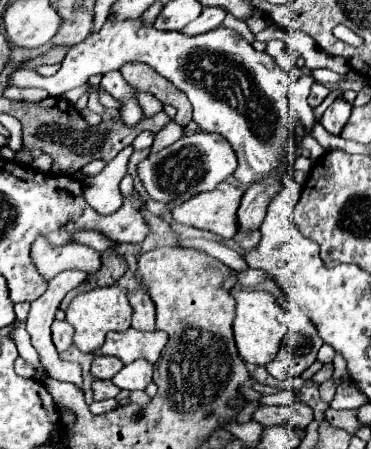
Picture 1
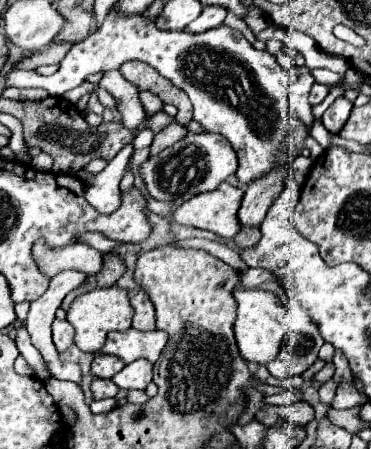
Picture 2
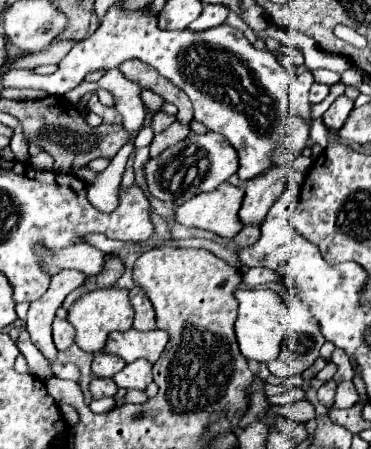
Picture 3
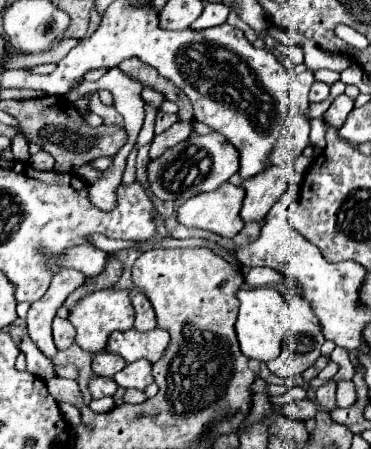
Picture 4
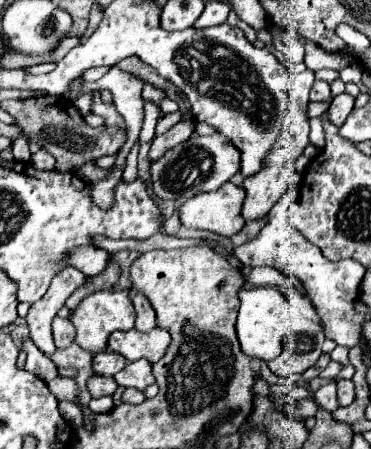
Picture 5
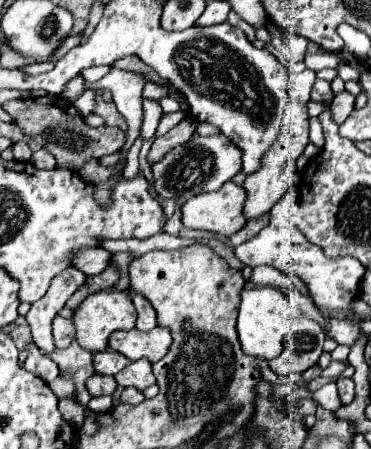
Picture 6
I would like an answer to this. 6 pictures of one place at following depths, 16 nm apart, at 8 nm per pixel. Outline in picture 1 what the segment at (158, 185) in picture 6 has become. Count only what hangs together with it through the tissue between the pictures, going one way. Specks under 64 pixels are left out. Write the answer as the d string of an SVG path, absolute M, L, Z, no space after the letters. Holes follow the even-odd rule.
M206 132L184 134L180 140L166 146L164 150L150 152L150 156L136 166L138 178L144 184L148 196L156 202L166 204L174 202L182 204L194 194L214 190L234 170L236 170L236 154L232 152L228 140L224 140L224 136L220 134L206 134Z

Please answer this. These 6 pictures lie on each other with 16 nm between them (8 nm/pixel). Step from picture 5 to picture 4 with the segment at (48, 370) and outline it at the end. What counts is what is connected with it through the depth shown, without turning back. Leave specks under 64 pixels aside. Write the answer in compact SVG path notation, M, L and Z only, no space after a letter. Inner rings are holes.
M28 334L22 336L18 348L20 348L20 352L24 352L24 356L26 356L26 364L28 364L28 372L30 372L30 374L38 376L40 380L50 380L50 378L56 376L54 370L52 370L50 360L28 340Z

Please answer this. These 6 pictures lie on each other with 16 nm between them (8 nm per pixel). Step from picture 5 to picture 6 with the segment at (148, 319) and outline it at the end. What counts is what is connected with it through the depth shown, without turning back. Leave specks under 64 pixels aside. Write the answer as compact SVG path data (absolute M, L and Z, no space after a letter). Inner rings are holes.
M132 296L132 302L136 306L138 312L138 320L136 320L136 328L138 330L152 330L156 328L156 310L152 308L152 304L148 304L148 300L144 300L144 296Z

